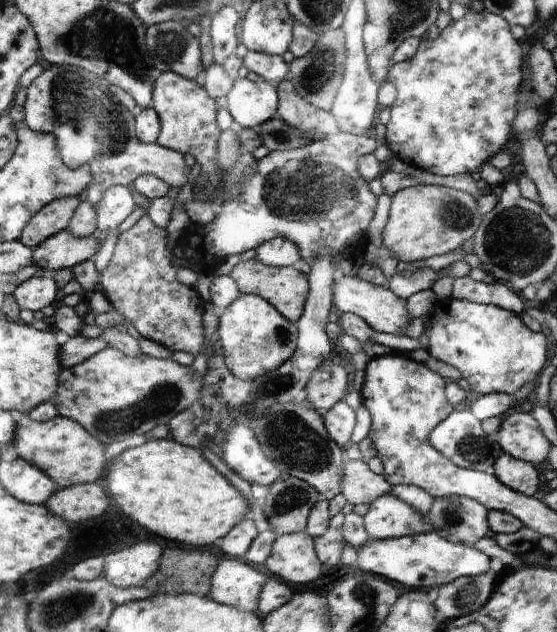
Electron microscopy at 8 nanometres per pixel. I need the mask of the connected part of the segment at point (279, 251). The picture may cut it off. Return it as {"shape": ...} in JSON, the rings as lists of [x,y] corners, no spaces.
{"shape":[[[281,236],[272,241],[265,241],[256,251],[257,260],[274,267],[293,267],[301,259],[299,248],[291,240]]]}

